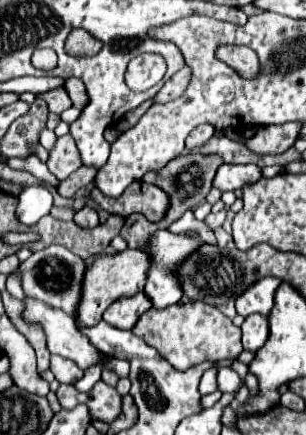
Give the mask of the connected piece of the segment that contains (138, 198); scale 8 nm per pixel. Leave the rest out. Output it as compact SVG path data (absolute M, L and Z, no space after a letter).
M133 182L119 198L103 196L97 188L93 188L91 198L109 214L129 216L139 212L151 222L161 220L169 208L169 194L147 182Z

